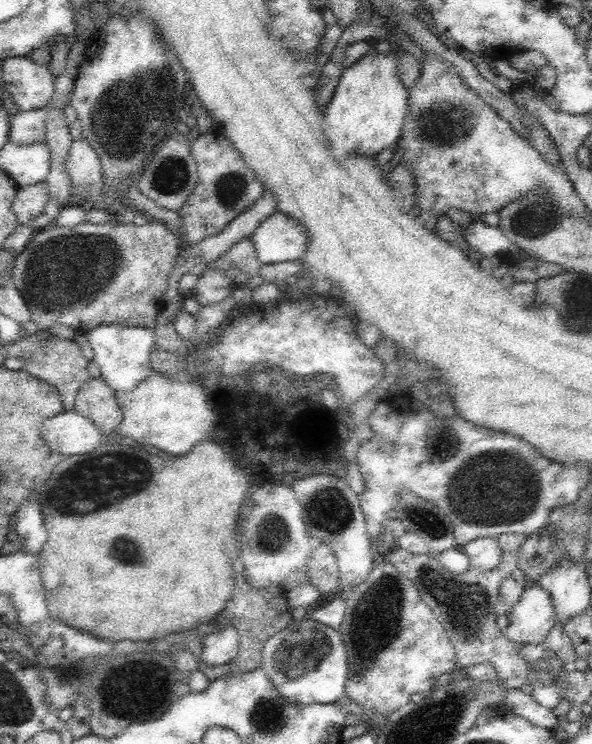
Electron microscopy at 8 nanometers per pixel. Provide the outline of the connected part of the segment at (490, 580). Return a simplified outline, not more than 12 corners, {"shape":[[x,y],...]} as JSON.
{"shape":[[402,547],[381,556],[415,585],[454,648],[457,672],[491,664],[508,689],[531,666],[500,631],[500,585],[518,569],[445,570]]}

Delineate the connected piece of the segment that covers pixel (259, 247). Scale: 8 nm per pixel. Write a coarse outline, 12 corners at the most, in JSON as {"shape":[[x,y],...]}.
{"shape":[[280,211],[250,239],[261,264],[300,260],[304,226]]}

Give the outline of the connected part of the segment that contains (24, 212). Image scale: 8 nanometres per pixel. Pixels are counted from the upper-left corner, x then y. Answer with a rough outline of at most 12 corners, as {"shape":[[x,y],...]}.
{"shape":[[45,182],[19,187],[12,202],[20,224],[43,214]]}

